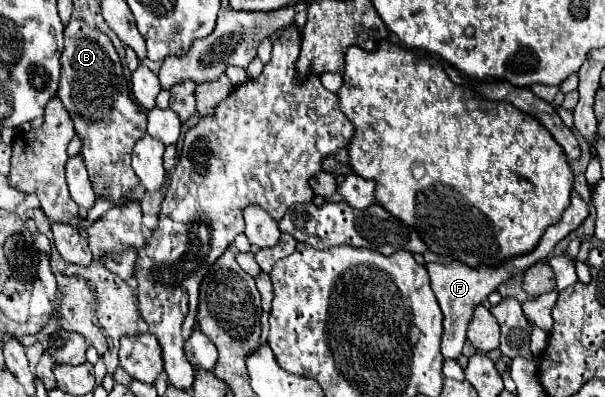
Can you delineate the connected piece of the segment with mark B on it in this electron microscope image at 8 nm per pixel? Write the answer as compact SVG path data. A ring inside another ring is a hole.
M71 20L65 26L65 48L61 54L61 80L59 80L57 96L61 98L67 112L71 114L71 120L75 122L75 132L83 142L81 154L85 158L85 166L95 194L103 198L111 198L117 204L125 204L123 194L127 194L139 182L131 168L131 148L147 132L147 112L129 94L129 86L117 50L111 44L109 36L103 34L99 28L87 26L81 20Z

